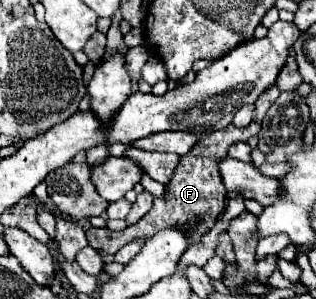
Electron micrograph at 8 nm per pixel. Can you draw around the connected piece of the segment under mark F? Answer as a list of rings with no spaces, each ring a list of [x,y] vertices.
[[[273,85],[271,91],[265,91],[257,101],[255,101],[255,115],[253,115],[253,121],[249,127],[243,127],[243,129],[237,129],[235,125],[229,125],[225,129],[219,129],[219,131],[211,131],[209,135],[203,135],[199,139],[199,143],[187,153],[181,157],[181,163],[179,167],[175,169],[173,173],[173,179],[171,183],[167,185],[167,195],[163,195],[163,199],[155,197],[153,201],[153,207],[151,211],[141,217],[135,225],[129,225],[127,229],[123,231],[111,231],[107,227],[103,229],[97,229],[97,227],[91,227],[87,231],[87,241],[91,247],[95,247],[97,251],[105,251],[105,253],[115,253],[119,251],[125,243],[129,243],[131,239],[135,237],[143,237],[143,239],[149,239],[149,235],[155,235],[155,231],[159,229],[165,229],[165,227],[175,227],[175,223],[183,223],[183,219],[191,219],[191,215],[203,215],[203,233],[209,231],[213,225],[215,225],[215,219],[217,215],[223,211],[225,203],[225,185],[221,181],[221,173],[219,173],[219,163],[223,159],[227,159],[227,149],[231,143],[237,143],[237,141],[247,141],[251,135],[257,135],[259,129],[261,129],[261,119],[267,115],[267,109],[277,101],[279,97],[279,89]]]

